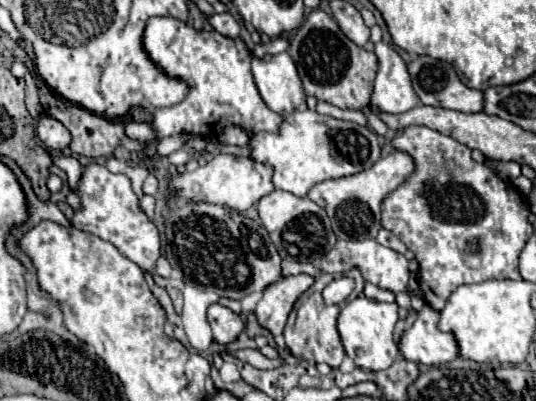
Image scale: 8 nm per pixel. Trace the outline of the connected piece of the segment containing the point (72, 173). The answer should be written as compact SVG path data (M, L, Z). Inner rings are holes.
M60 154L60 156L54 156L54 164L66 172L66 176L68 176L68 186L70 186L70 190L76 194L76 192L78 192L76 184L78 184L80 174L82 174L82 164L78 162L78 158L62 156L62 154Z

